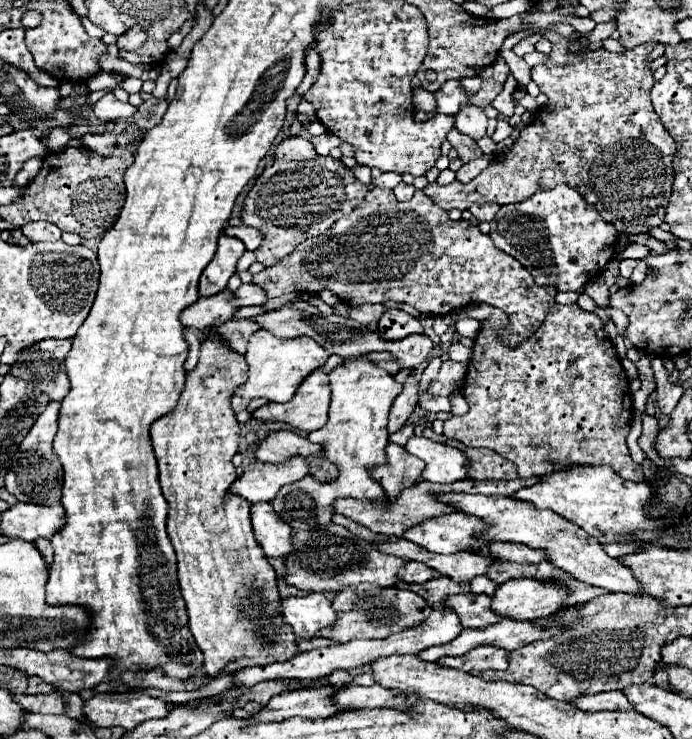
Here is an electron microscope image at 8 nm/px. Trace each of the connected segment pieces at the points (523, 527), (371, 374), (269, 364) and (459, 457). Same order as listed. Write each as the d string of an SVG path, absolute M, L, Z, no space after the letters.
M443 495L443 503L457 505L463 513L481 517L489 529L481 535L481 539L495 539L495 541L515 541L525 543L535 549L545 549L549 561L571 573L577 581L583 581L593 587L601 587L609 593L637 593L643 595L643 587L639 587L639 581L635 575L631 575L631 569L627 569L617 559L609 557L603 547L599 547L599 541L591 535L587 535L579 525L573 525L571 521L565 521L561 515L555 515L553 511L539 511L527 501L511 499L511 497L485 497L485 495Z
M365 357L347 361L341 367L335 367L329 373L331 381L331 407L329 421L325 427L307 435L309 441L325 445L325 457L337 467L337 477L329 481L317 481L313 475L307 475L295 483L283 485L277 497L273 499L275 513L289 523L293 529L311 529L311 527L329 527L335 513L335 499L353 497L353 499L375 499L385 501L387 495L383 487L371 479L371 469L385 465L385 447L387 447L387 415L393 399L401 393L403 385L397 383L385 369L375 367Z
M259 329L257 333L251 335L245 357L247 357L247 363L249 363L247 381L237 387L235 395L245 397L245 399L265 397L269 401L285 403L287 399L293 397L293 393L297 391L297 387L305 379L305 375L309 375L313 369L325 365L325 361L329 357L329 351L325 351L311 337L279 339L265 329Z
M411 437L405 445L405 449L423 459L427 463L423 477L427 481L433 483L453 483L459 479L467 477L469 471L469 463L467 457L463 455L463 451L443 445L443 443L435 443L427 437Z

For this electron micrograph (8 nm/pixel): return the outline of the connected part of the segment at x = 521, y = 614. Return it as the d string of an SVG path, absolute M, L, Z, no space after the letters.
M509 579L507 583L501 583L493 595L491 609L499 615L521 619L521 621L533 621L541 617L549 617L551 613L559 611L563 607L563 601L569 597L571 587L563 585L559 581L537 581L537 579Z

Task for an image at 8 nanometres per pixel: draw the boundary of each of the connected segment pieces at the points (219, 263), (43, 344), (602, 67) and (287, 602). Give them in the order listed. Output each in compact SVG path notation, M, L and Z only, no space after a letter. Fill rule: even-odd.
M219 235L219 245L215 251L215 257L205 267L199 283L199 295L211 297L227 287L229 277L235 273L235 265L239 257L245 253L245 247L239 239L229 235Z
M43 339L31 347L25 347L23 363L13 363L9 375L27 383L41 383L41 391L49 395L49 403L61 401L69 391L69 379L65 373L65 357L71 351L71 341Z
M545 31L545 37L553 43L553 51L549 53L549 63L533 67L531 75L535 77L535 83L539 79L573 79L573 81L561 81L563 87L559 87L561 93L553 93L549 97L549 103L539 109L541 113L535 115L535 119L521 129L519 139L513 143L511 151L507 155L495 155L491 165L483 169L471 183L459 183L457 179L449 185L429 183L423 193L431 197L441 209L469 209L471 203L497 203L497 205L509 205L523 201L537 191L549 191L557 187L559 183L567 183L579 195L585 199L585 203L593 205L601 219L607 219L607 223L615 225L619 233L627 235L639 235L649 233L651 229L659 227L665 219L667 211L667 199L671 195L673 185L673 155L675 155L675 141L661 125L651 99L649 91L653 87L653 73L649 71L647 59L642 59L642 45L623 53L605 51L605 49L583 49L579 53L569 53L569 41L577 39L573 37L561 37L555 31ZM555 63L565 63L567 67L559 67ZM573 63L589 63L587 69L583 65Z
M311 593L307 597L283 599L283 619L293 627L299 639L319 637L323 627L331 627L337 621L337 613L323 593Z

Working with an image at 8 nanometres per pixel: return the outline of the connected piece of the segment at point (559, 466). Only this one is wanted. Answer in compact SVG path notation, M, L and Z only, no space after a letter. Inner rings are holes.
M553 303L543 327L531 335L531 339L519 343L519 347L507 347L499 339L499 331L507 327L503 311L491 305L471 305L469 317L481 321L481 331L475 337L473 357L467 365L463 397L469 403L469 413L463 417L451 417L445 421L443 435L465 443L467 447L485 447L517 465L519 477L543 477L551 471L571 469L573 465L595 467L609 465L617 475L629 481L645 481L641 465L629 457L625 437L633 415L633 401L629 391L627 373L617 357L609 339L599 339L595 333L603 327L603 321L579 305ZM563 349L573 357L563 357Z

